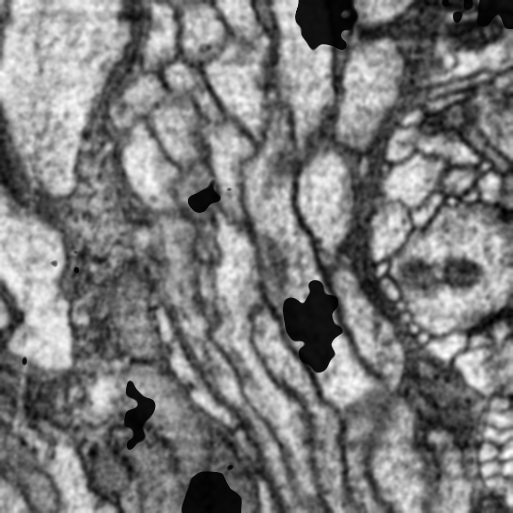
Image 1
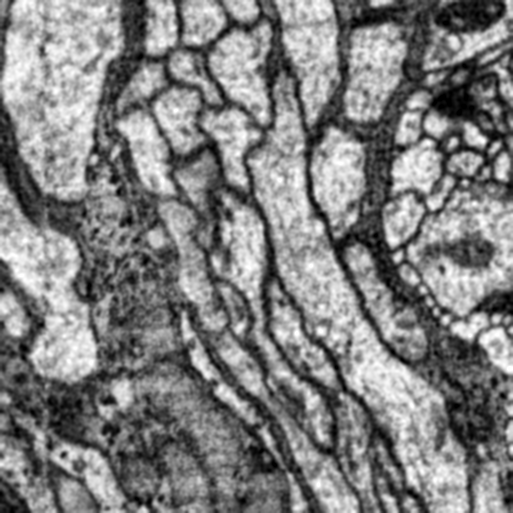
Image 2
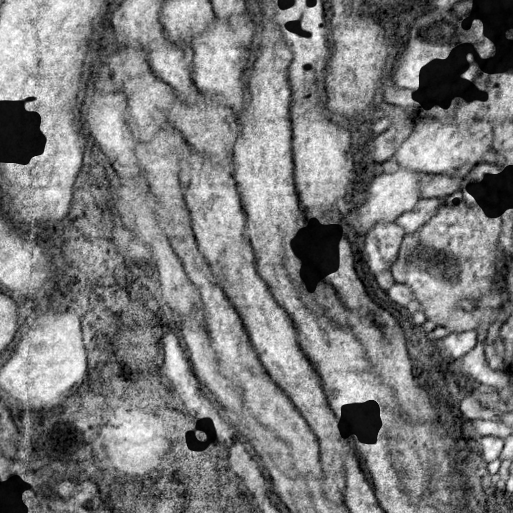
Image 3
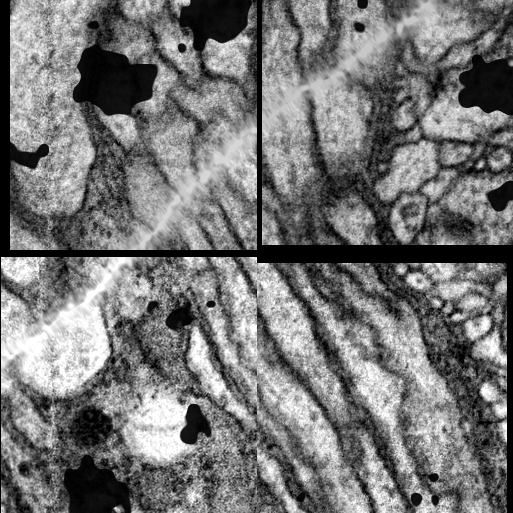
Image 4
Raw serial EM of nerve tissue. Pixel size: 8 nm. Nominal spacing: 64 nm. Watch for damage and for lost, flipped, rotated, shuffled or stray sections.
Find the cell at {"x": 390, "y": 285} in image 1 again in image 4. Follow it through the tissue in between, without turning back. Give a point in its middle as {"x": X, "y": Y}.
{"x": 418, "y": 282}

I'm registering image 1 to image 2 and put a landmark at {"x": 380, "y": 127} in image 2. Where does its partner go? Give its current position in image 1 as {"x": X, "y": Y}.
{"x": 370, "y": 141}

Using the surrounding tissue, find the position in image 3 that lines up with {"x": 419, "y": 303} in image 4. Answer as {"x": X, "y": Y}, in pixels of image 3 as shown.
{"x": 403, "y": 318}

